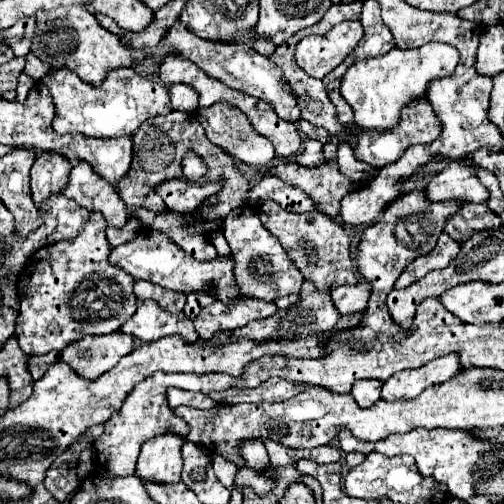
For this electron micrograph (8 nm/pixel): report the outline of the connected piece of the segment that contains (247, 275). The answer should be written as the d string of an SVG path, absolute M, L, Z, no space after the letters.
M240 206L232 210L222 224L222 232L232 248L234 256L234 276L240 286L240 292L248 298L258 300L278 300L288 294L298 294L302 286L302 274L296 264L288 258L282 244L262 226L258 212L250 206Z

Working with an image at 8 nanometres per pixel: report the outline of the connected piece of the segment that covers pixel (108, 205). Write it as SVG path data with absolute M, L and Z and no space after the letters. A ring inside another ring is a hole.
M86 162L74 164L64 196L76 200L88 210L102 212L110 226L120 228L128 220L128 212L122 198L118 196L118 190L112 184L104 182L104 178L100 178Z

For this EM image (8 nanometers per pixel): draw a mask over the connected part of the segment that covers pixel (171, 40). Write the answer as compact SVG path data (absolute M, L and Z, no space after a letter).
M174 22L174 26L168 30L168 34L164 36L166 46L192 60L198 68L202 68L208 76L224 82L226 86L240 90L244 94L256 96L268 104L272 104L272 108L278 112L278 116L282 120L288 122L296 122L300 120L300 106L298 106L298 98L296 94L292 94L292 88L288 86L288 82L284 82L284 74L282 70L268 58L258 54L256 50L248 48L246 44L234 44L234 42L210 42L210 40L202 40L196 34L188 32L186 26L182 26L182 22Z

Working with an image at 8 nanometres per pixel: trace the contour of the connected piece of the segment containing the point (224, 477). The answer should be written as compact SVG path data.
M214 456L214 458L212 458L212 466L214 466L214 472L216 472L218 480L220 480L228 490L236 488L234 476L236 476L236 470L238 470L238 468L236 468L232 462L224 460L222 456Z

